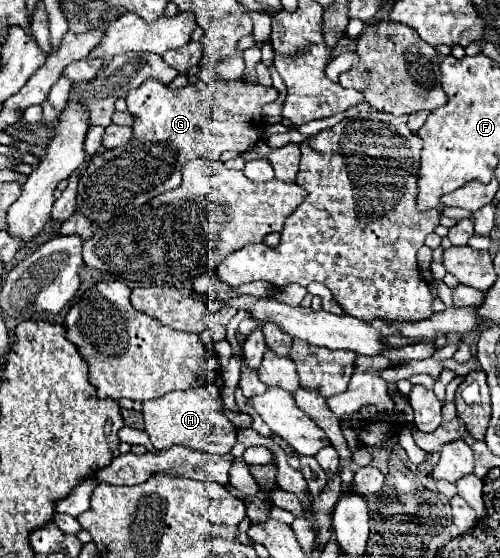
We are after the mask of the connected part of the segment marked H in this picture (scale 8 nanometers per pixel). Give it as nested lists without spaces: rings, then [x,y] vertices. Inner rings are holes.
[[[200,386],[186,392],[168,392],[162,398],[146,400],[142,404],[144,430],[156,450],[168,450],[168,446],[186,446],[200,452],[226,454],[230,452],[230,422],[214,420],[214,408],[222,408],[218,386]]]

